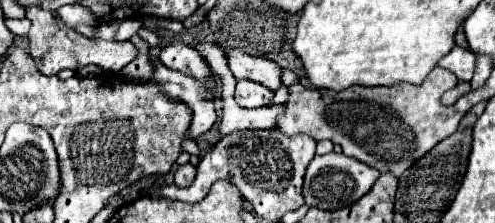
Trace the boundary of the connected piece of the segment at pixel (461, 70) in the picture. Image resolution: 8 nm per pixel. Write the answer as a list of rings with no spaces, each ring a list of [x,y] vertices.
[[[455,45],[437,65],[449,69],[451,73],[457,75],[457,79],[461,81],[469,81],[473,77],[473,69],[475,69],[475,53],[465,49],[459,45]]]

